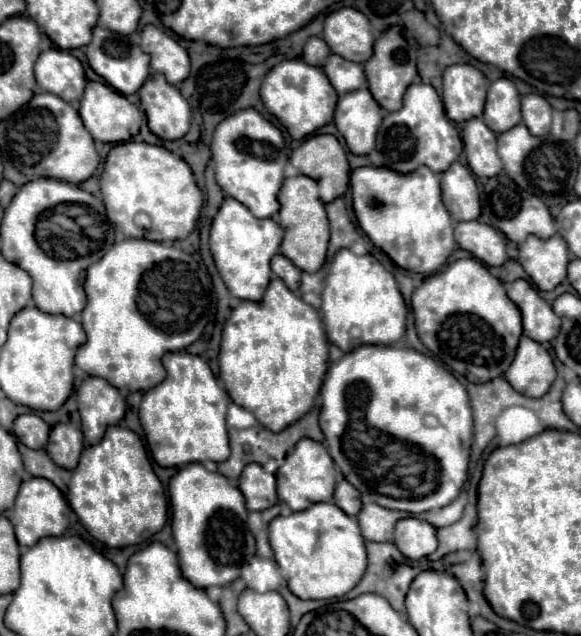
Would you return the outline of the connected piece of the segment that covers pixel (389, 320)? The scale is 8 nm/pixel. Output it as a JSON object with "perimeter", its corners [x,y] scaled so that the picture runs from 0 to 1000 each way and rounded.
{"perimeter":[[[599,390],[582,393],[568,415],[554,456],[551,497],[565,535],[589,553],[613,547],[613,531],[602,528],[606,516],[620,516],[616,541],[675,541],[699,519],[699,478],[678,434],[644,403],[613,403]]]}

